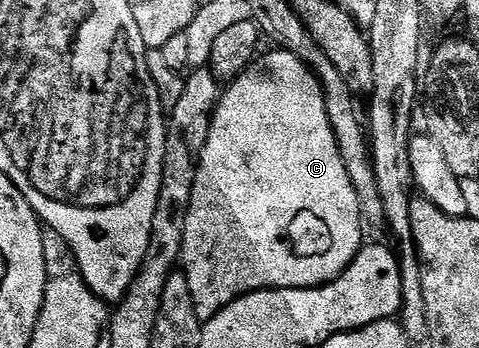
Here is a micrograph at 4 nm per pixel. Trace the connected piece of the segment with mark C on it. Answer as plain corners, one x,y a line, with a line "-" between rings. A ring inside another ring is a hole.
278,48
272,51
272,54
267,54
264,58
263,55
256,57
247,71
222,91
215,114
211,117
209,140
205,140
205,148
199,153
199,164
195,168
193,200
185,216
181,273
189,280
189,292
193,296
195,311
200,322
204,324
213,316
217,316
217,312
236,302
238,298
244,298
247,294
258,290
308,290
332,282
333,279
341,277
347,265
359,255
365,242
363,239
365,219
359,213
357,192
349,180
349,172
345,172
345,164
337,148
335,133
325,112
323,85
296,54

